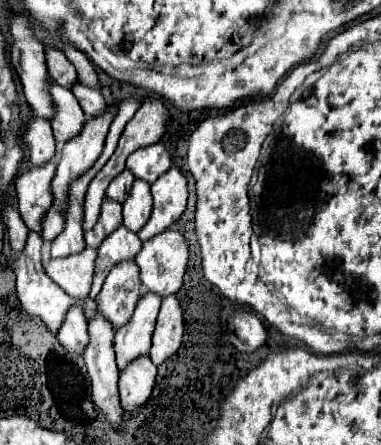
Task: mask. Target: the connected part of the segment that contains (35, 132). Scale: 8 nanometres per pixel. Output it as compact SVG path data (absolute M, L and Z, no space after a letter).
M33 117L25 133L25 145L29 149L33 165L45 165L47 161L51 161L51 157L55 157L55 139L49 121Z

